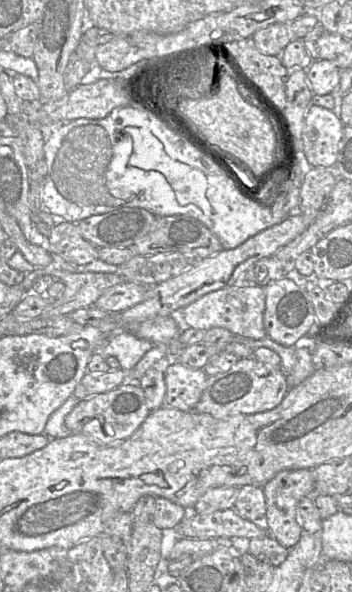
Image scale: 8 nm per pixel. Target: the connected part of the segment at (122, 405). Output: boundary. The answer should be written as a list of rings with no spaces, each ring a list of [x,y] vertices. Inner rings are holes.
[[[139,383],[122,384],[111,391],[80,400],[65,417],[65,425],[72,434],[83,434],[96,442],[111,443],[130,437],[150,413],[148,401]]]

